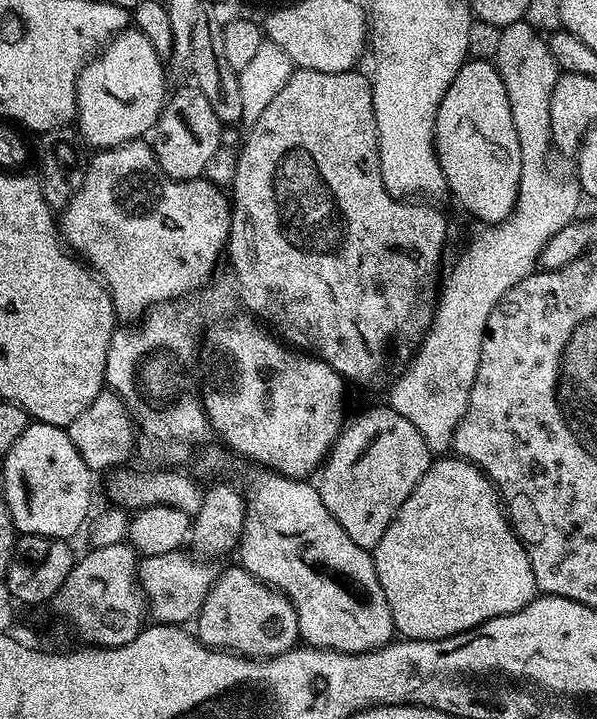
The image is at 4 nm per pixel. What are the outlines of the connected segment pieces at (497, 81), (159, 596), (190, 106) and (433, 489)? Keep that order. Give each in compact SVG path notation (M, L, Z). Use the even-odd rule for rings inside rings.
M469 59L461 66L438 106L434 135L436 157L440 160L450 196L474 219L481 220L481 225L487 226L507 220L518 198L518 182L522 178L522 146L518 146L514 118L510 118L510 98L506 98L506 86L502 86L502 78L495 63Z
M184 550L146 556L139 561L136 579L144 591L147 611L155 623L184 626L187 620L188 623L195 621L218 575L217 569L208 564L211 563L207 559L197 558Z
M189 86L189 88L180 88L176 93L169 95L164 101L164 109L160 112L160 117L156 123L154 131L150 136L152 153L156 156L156 166L169 180L195 180L203 177L206 170L206 162L214 158L214 154L222 146L220 140L220 131L222 125L220 119L210 110L210 102L206 102L206 94L202 94L199 88Z
M455 454L433 459L426 474L422 474L418 486L414 486L410 498L406 498L406 502L402 502L398 514L390 522L390 526L386 526L386 534L382 534L382 542L378 542L378 546L374 549L374 559L378 582L382 586L382 594L386 594L386 602L390 606L392 627L406 640L441 640L457 636L468 632L471 628L479 628L482 622L486 622L490 618L498 618L522 610L522 606L529 604L538 595L530 558L526 554L524 543L516 537L516 531L508 523L500 493L488 479L487 472L481 472L469 460L462 460Z

